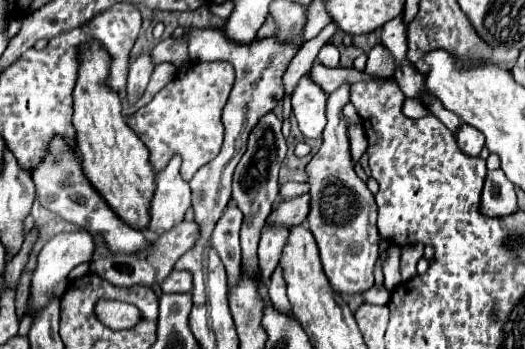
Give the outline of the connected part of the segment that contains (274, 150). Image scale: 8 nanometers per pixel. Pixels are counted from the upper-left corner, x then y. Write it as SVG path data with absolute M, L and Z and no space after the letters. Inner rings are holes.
M267 113L261 117L257 127L253 129L249 137L249 145L245 155L241 157L235 175L233 175L233 201L235 205L243 211L243 225L241 225L241 251L243 251L243 261L247 273L257 273L259 263L257 263L257 245L259 245L259 235L265 225L265 219L269 217L273 203L279 199L279 167L285 159L287 153L287 143L281 133L281 121L275 117L275 113Z

